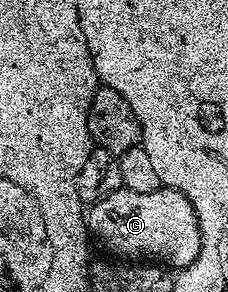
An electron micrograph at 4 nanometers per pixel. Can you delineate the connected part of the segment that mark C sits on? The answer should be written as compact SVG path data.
M168 186L147 194L124 187L115 190L88 205L87 223L90 233L96 239L98 236L117 258L148 258L180 270L195 262L201 249L197 212L183 193Z

